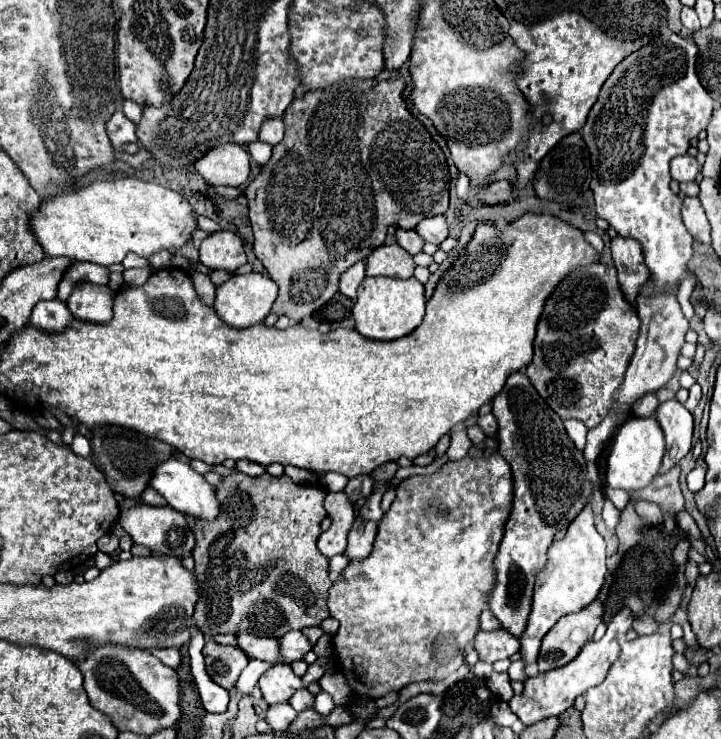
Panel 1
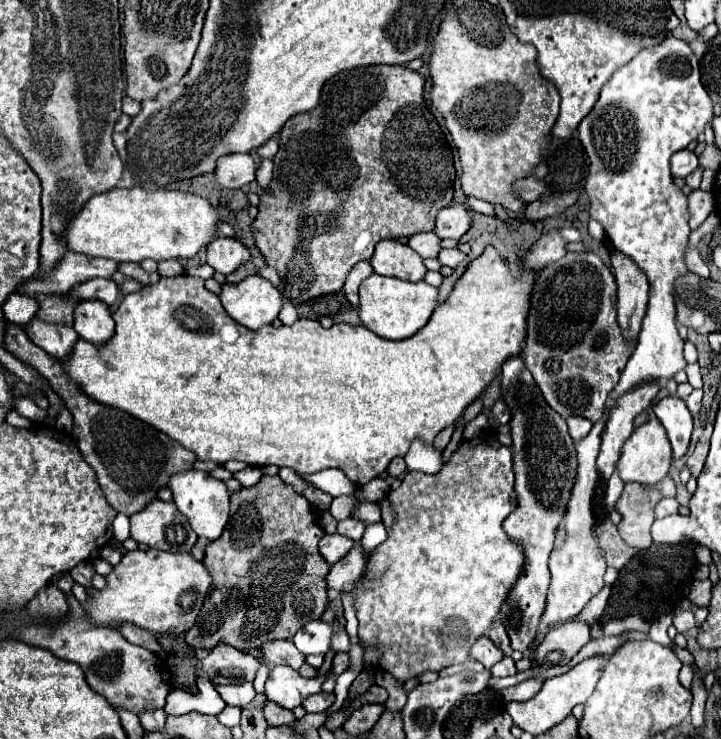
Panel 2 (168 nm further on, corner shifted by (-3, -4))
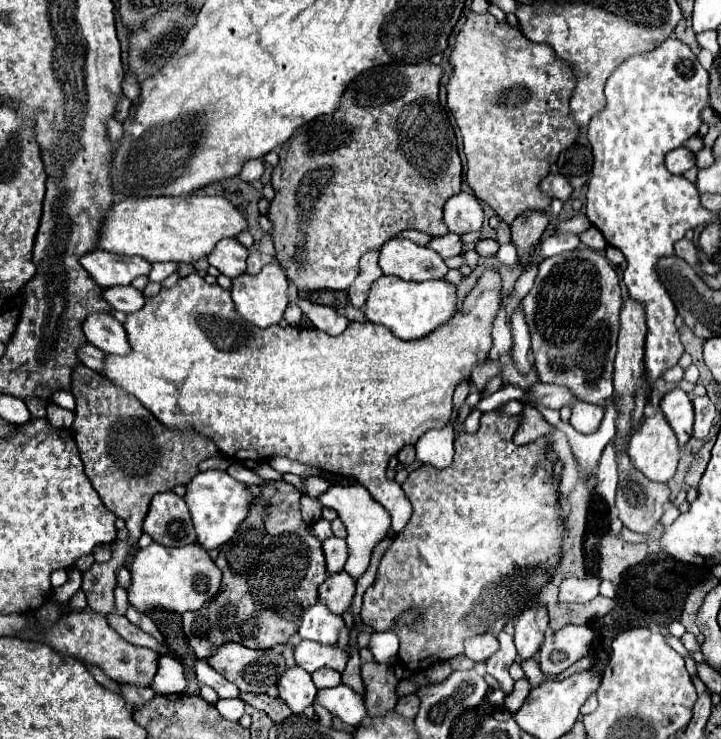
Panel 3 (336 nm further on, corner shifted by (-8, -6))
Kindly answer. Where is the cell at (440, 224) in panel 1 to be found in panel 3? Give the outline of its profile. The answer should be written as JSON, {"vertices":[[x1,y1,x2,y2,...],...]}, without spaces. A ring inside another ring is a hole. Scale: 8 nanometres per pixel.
{"vertices":[[459,193,453,195,445,203,445,225,449,227,451,233,463,235,471,231,481,231,483,223,483,209,475,195,471,193]]}

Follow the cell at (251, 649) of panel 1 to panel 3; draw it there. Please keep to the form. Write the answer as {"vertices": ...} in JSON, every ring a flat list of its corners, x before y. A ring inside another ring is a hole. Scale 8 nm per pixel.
{"vertices":[[301,641,295,645,295,663,307,673,313,673,321,667,331,667,337,671,345,669,349,653,337,645,321,645,315,641]]}

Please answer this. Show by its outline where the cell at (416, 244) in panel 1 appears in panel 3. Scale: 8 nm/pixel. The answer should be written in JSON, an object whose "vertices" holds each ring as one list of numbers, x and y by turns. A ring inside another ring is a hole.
{"vertices":[[447,233,447,235,441,235,441,237,433,237,427,247,431,247,437,255,441,255,443,259,449,259,449,257,455,257,463,251,463,243,461,243,461,237,455,235,455,233]]}

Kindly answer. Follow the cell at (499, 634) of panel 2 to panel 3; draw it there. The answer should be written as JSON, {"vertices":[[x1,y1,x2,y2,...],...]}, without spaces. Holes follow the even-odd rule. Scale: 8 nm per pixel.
{"vertices":[[501,631,501,635,499,635,497,639,499,639,499,643,501,643,501,649,499,649,491,659,485,661,487,673,493,675,493,677,501,683,501,691,511,693,515,681,511,679,511,675,509,675,507,669,511,667,511,663,513,663,515,657,517,657,517,649,515,649,515,643,513,643,513,635]]}

